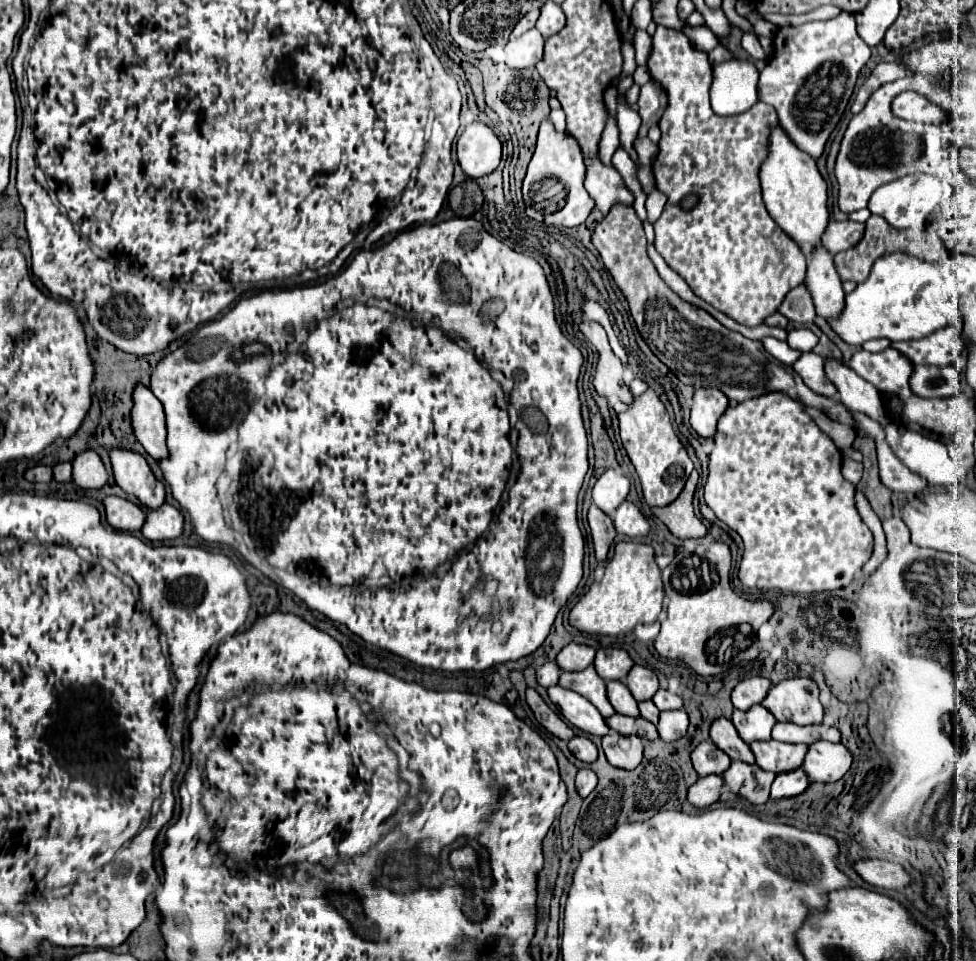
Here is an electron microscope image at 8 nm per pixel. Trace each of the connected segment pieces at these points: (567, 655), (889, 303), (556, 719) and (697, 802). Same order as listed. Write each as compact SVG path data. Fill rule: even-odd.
M569 643L557 655L557 665L563 671L583 671L593 663L593 659L595 659L595 649L593 647Z
M897 251L883 255L873 263L867 281L845 295L843 311L837 317L827 319L827 323L849 345L861 345L881 337L905 341L921 339L937 331L937 327L945 327L953 319L955 309L957 305L949 299L939 265Z
M527 689L527 705L531 707L535 719L555 737L569 741L575 733L571 731L571 727L541 699L541 695L535 689Z
M719 775L701 777L697 779L697 783L689 787L687 801L697 809L705 809L705 807L711 807L719 799L721 791L723 791L723 779Z

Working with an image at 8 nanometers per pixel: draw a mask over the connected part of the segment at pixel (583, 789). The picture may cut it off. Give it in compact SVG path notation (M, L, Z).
M579 769L577 777L575 777L575 787L579 791L581 797L589 795L597 785L597 775L591 769Z

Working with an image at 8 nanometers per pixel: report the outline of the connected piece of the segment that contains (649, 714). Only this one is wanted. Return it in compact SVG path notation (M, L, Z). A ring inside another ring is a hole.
M641 701L641 703L639 703L639 711L641 711L641 717L643 717L643 719L651 721L653 725L659 723L659 709L655 707L653 701Z

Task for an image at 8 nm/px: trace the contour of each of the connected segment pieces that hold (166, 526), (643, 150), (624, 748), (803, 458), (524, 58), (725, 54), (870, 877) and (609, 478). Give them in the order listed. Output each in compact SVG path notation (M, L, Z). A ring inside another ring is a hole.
M161 505L159 509L153 509L147 513L145 527L141 533L149 541L167 541L167 539L177 539L183 535L183 513L175 509L173 505Z
M648 137L636 138L633 148L638 154L639 161L644 165L651 165L658 153L657 144L653 143Z
M611 731L601 741L603 753L613 767L619 769L633 769L641 763L643 757L643 741L637 737L625 737Z
M769 393L761 399L751 399L739 403L735 409L727 409L725 415L719 419L717 435L715 435L715 449L709 455L709 477L705 483L705 503L715 511L715 515L737 531L743 539L743 559L739 565L739 581L749 589L779 589L779 591L793 591L793 593L819 593L819 591L837 591L847 587L853 579L861 575L863 565L869 561L873 553L873 535L865 521L861 519L857 505L855 505L855 485L845 481L841 475L841 451L835 443L815 425L815 421L803 411L803 403L797 403L781 393Z
M537 29L523 33L507 43L507 65L511 69L525 69L537 65L543 55L543 35Z
M717 45L713 51L709 51L707 53L709 55L709 63L711 65L717 65L717 63L723 63L723 61L729 61L733 55L731 55L731 51L727 49L727 47L723 47L723 45Z
M859 859L853 863L853 869L863 881L875 887L903 889L911 881L901 865L881 859Z
M607 469L593 487L593 503L611 515L629 493L629 479L613 469Z

